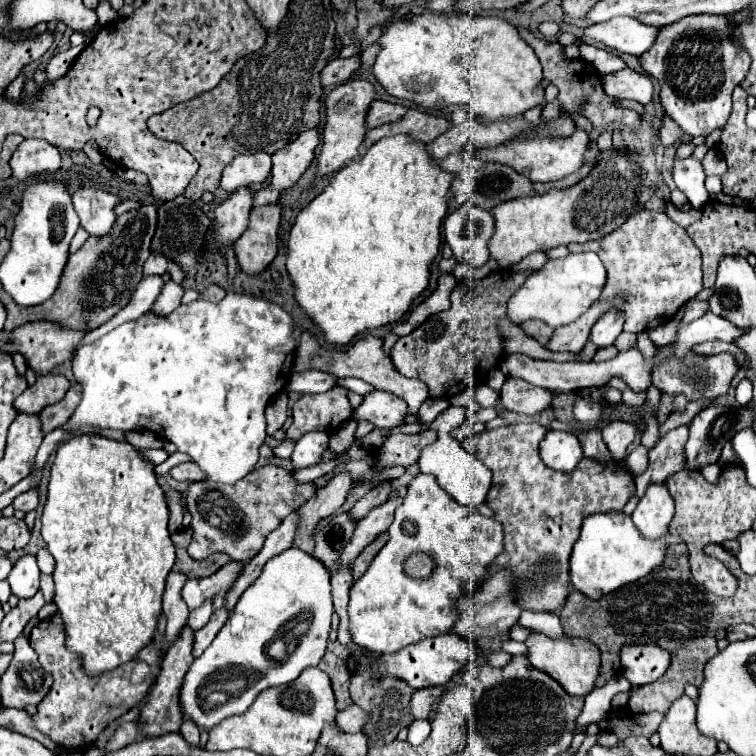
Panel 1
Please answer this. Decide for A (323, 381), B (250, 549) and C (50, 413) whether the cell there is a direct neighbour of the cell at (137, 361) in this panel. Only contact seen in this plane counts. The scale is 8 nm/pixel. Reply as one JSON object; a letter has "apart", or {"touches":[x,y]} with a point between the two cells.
{"A":{"touches":[287,380]},"B":{"touches":[228,483]},"C":{"touches":[77,404]}}

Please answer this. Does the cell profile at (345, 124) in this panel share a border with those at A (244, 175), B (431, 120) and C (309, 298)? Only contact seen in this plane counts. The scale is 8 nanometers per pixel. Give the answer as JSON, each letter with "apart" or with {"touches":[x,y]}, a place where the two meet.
{"A":"apart","B":{"touches":[363,139]},"C":{"touches":[341,168]}}

